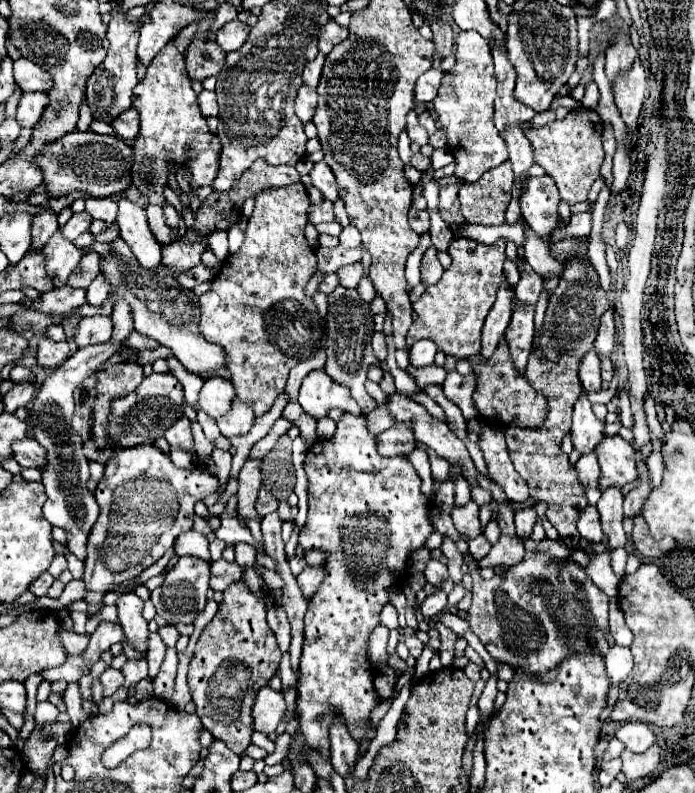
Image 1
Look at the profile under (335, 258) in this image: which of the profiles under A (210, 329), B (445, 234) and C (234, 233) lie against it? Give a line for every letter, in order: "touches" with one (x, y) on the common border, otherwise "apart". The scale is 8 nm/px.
A: touches (315, 262)
B: apart
C: apart

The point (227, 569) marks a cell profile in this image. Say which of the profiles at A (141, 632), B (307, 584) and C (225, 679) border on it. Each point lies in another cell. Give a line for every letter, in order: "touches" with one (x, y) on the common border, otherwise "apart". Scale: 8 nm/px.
A: apart
B: apart
C: touches (232, 583)

